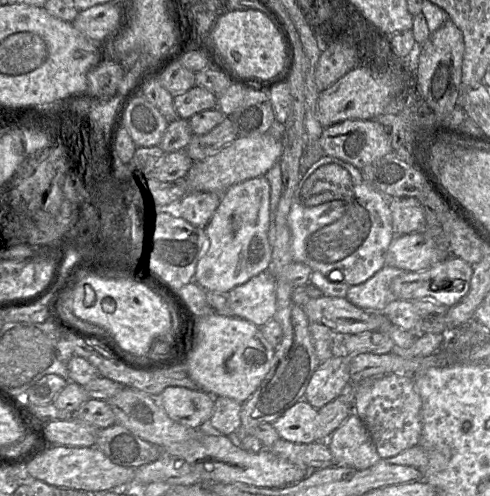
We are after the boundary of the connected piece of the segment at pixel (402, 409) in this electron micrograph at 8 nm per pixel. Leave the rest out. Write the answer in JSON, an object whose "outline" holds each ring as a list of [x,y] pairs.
{"outline":[[[384,374],[373,378],[367,384],[352,391],[354,397],[354,413],[367,428],[376,450],[381,458],[390,458],[402,451],[419,444],[421,437],[421,398],[414,385],[413,376],[400,374]]]}

